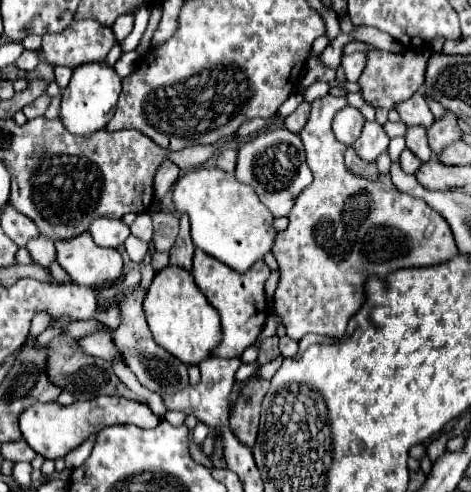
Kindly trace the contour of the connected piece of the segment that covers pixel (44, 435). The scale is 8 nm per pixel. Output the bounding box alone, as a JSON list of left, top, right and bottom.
[21,397,159,459]

